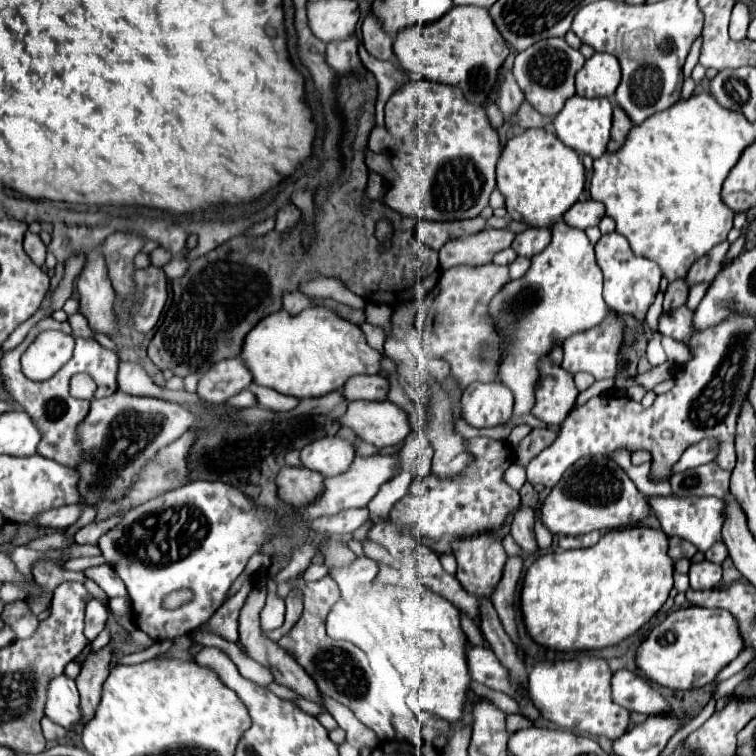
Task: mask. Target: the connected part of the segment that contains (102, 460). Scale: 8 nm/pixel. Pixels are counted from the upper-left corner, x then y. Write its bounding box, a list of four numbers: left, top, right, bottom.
[77,391,197,505]

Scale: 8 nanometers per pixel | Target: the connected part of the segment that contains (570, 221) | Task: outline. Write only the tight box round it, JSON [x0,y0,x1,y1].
[563,199,605,229]

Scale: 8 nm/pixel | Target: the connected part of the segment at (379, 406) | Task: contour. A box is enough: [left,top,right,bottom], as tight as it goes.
[339,401,411,449]

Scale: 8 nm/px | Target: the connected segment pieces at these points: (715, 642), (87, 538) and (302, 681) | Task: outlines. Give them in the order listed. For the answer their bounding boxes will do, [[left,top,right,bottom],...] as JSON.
[[635,607,743,689],[75,515,123,543],[239,585,321,705]]

